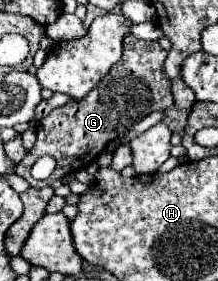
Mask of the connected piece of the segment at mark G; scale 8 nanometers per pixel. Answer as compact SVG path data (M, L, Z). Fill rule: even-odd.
M128 34L124 40L124 56L108 76L100 80L96 88L92 88L82 100L72 100L62 108L54 108L48 116L44 116L36 128L36 144L28 154L20 160L16 174L30 182L34 188L50 186L52 180L60 180L64 174L80 170L100 156L108 142L128 132L136 122L148 116L154 110L174 106L174 98L170 92L170 80L164 72L164 60L168 52L158 42L146 42ZM40 156L52 156L56 160L56 168L50 178L34 180L30 170Z

